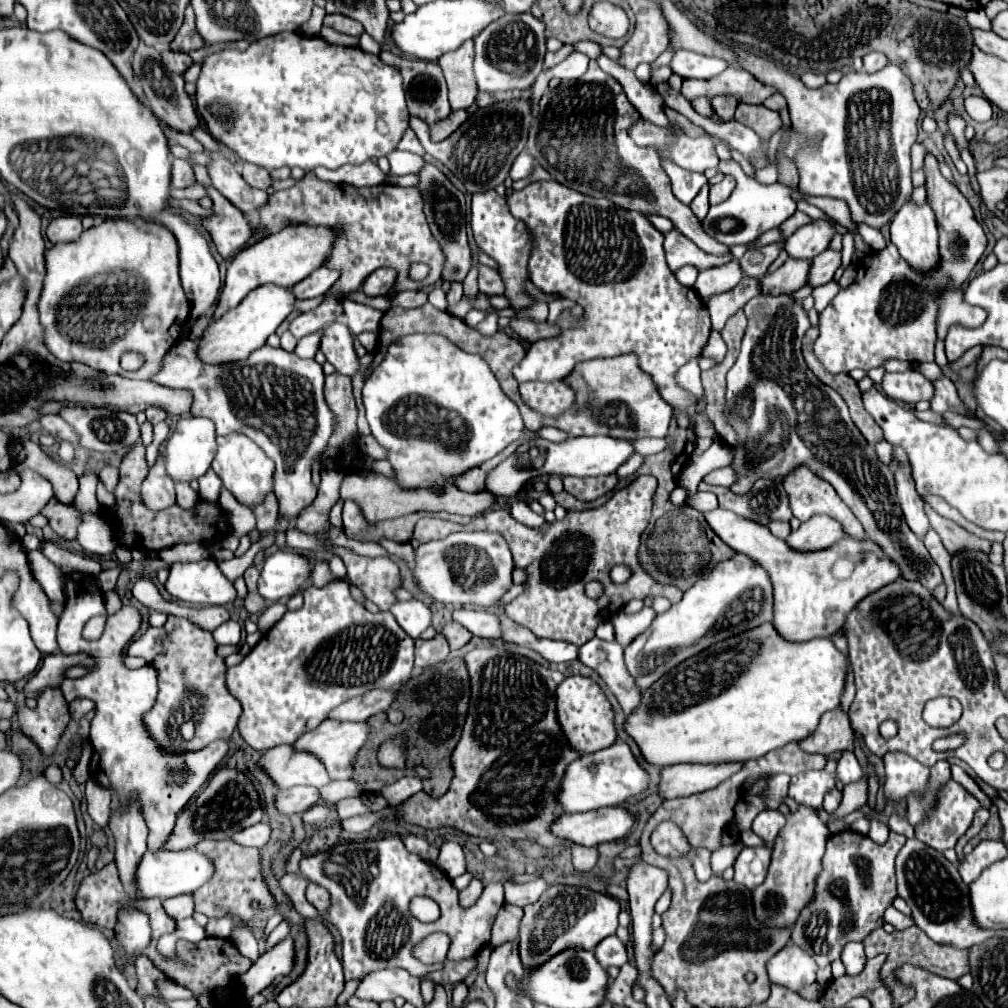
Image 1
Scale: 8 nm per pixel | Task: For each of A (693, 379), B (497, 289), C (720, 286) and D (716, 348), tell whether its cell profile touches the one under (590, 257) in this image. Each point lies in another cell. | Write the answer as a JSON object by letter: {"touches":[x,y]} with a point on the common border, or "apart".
{"A":{"touches":[680,385]},"B":"apart","C":{"touches":[698,295]},"D":{"touches":[707,342]}}

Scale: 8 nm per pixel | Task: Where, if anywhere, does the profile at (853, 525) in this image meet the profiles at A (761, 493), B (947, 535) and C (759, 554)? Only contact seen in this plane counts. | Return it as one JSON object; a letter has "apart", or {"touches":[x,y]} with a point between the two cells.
{"A":{"touches":[788,498]},"B":"apart","C":{"touches":[855,538]}}

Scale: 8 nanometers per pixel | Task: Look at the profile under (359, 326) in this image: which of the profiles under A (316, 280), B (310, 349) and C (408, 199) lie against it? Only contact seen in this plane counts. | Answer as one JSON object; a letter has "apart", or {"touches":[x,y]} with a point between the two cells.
{"A":"apart","B":"apart","C":{"touches":[342,308]}}

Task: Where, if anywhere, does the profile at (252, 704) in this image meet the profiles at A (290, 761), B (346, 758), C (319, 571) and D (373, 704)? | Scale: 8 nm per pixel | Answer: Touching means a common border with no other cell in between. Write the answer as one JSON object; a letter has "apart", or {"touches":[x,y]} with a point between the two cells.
{"A":{"touches":[278,745]},"B":{"touches":[308,731]},"C":{"touches":[321,586]},"D":{"touches":[360,695]}}

